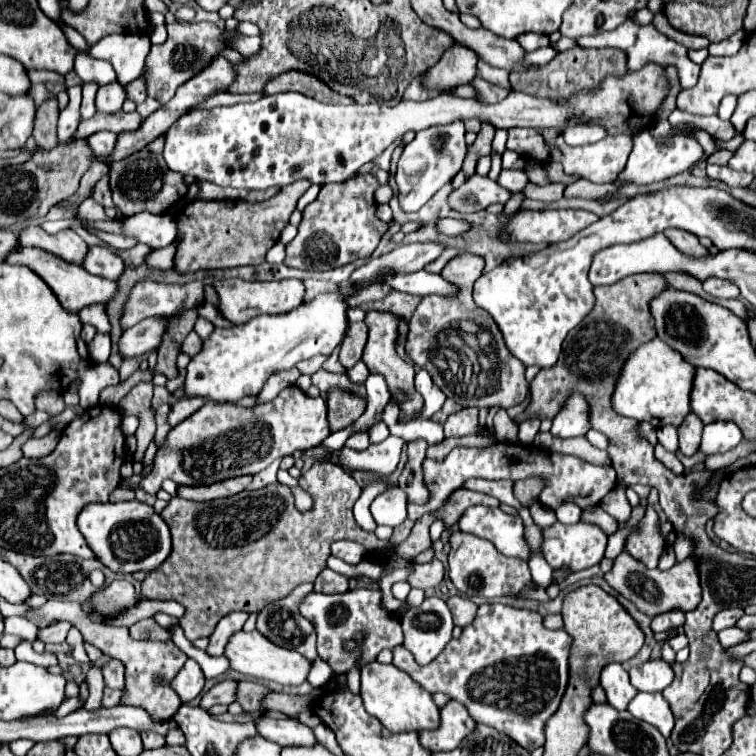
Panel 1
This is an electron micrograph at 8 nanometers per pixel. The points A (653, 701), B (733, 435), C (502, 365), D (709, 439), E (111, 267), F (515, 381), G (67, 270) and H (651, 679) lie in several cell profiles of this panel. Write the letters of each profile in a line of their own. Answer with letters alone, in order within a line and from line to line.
A
B D
C F
E
G
H

